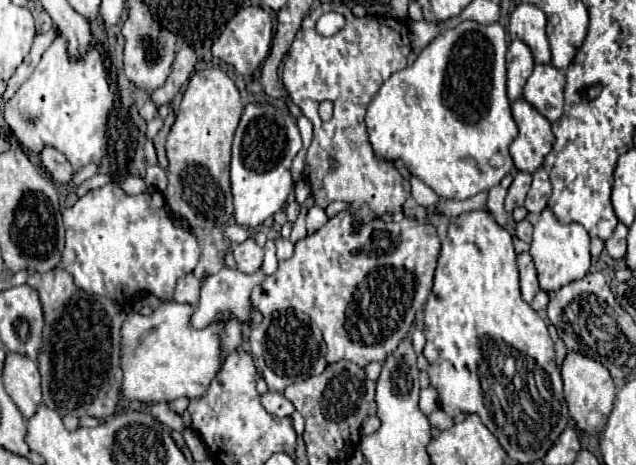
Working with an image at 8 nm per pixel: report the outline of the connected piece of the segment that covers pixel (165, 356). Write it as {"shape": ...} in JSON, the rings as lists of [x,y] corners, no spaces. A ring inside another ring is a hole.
{"shape":[[[175,301],[159,305],[153,315],[143,317],[129,313],[121,327],[121,369],[123,385],[121,393],[125,401],[175,401],[179,397],[201,397],[221,367],[221,331],[225,325],[209,325],[209,329],[189,329],[189,317],[193,315],[191,305]]]}

